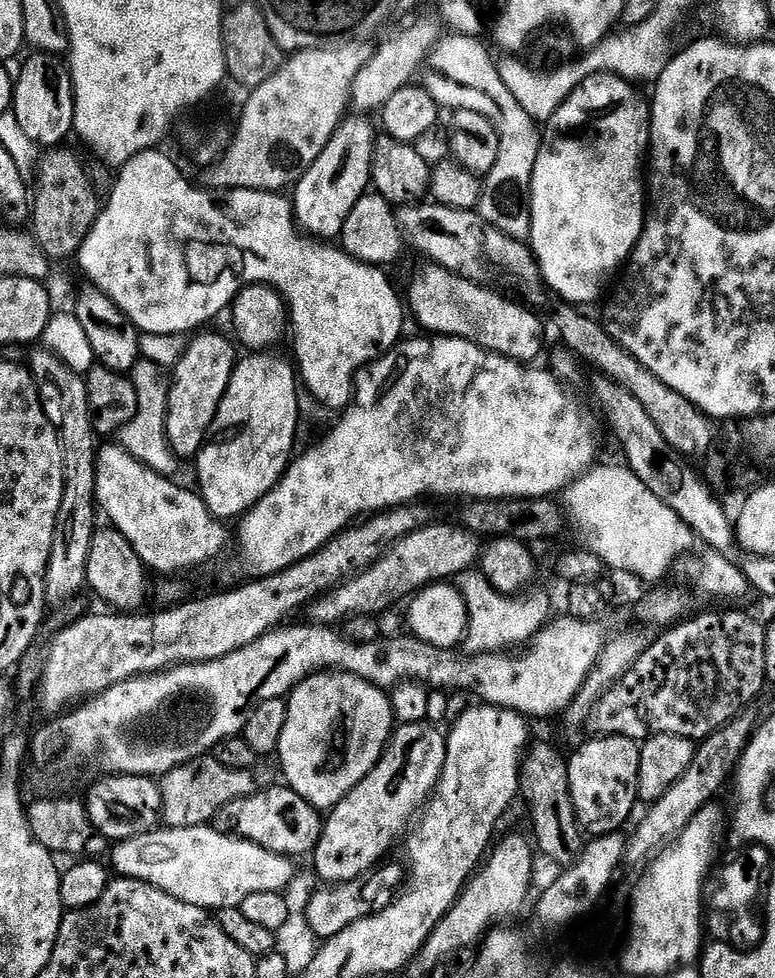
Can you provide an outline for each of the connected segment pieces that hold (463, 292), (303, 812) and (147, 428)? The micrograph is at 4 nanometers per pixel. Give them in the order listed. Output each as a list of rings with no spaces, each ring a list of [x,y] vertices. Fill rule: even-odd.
[[[431,262],[425,263],[425,268],[412,280],[412,285],[406,292],[406,304],[416,315],[416,320],[436,336],[457,336],[463,340],[474,342],[486,350],[496,352],[499,356],[505,356],[511,360],[521,362],[536,362],[544,352],[544,324],[535,316],[531,307],[517,302],[515,299],[507,300],[504,296],[499,296],[496,292],[491,292],[488,288],[483,288],[483,283],[475,280],[468,280],[464,276],[459,276],[457,272],[446,270],[440,264]]]
[[[281,786],[281,788],[268,788],[265,792],[255,791],[251,796],[245,796],[231,809],[232,824],[235,835],[242,840],[249,840],[258,846],[262,846],[266,850],[270,850],[279,856],[287,856],[289,858],[297,858],[296,856],[304,856],[315,853],[319,846],[326,827],[326,820],[321,809],[313,806],[306,798],[302,798],[290,787]]]
[[[152,358],[138,360],[135,367],[130,370],[130,379],[138,394],[139,410],[126,426],[119,428],[116,440],[135,460],[155,470],[160,476],[165,476],[168,481],[174,482],[184,490],[199,493],[201,486],[199,470],[193,463],[184,461],[187,459],[181,458],[181,455],[172,448],[166,448],[169,443],[166,422],[170,410],[171,379],[165,374],[167,374],[165,367],[157,364]]]

